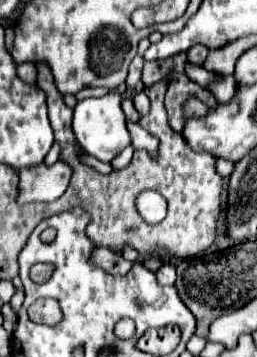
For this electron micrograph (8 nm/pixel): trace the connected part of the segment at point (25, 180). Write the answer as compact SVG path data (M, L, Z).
M65 161L21 169L19 203L51 203L59 199L69 185L71 173L73 169Z

